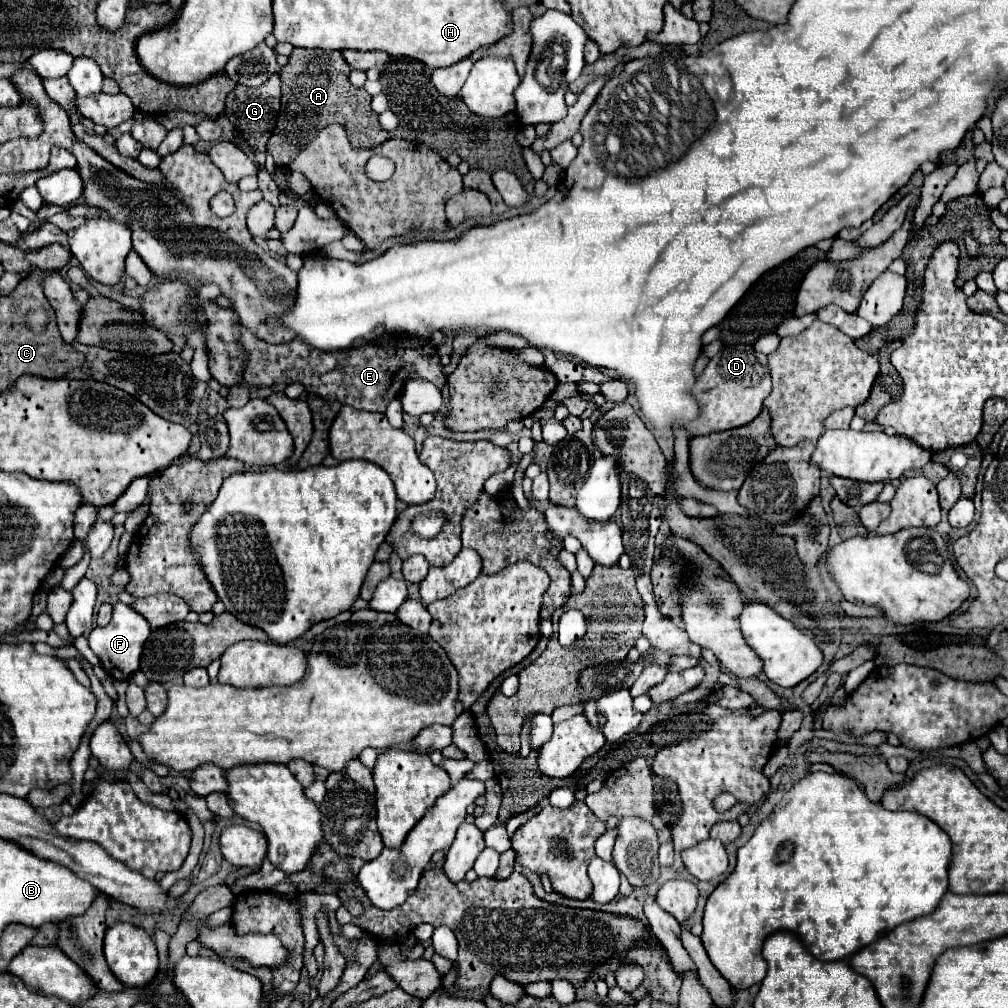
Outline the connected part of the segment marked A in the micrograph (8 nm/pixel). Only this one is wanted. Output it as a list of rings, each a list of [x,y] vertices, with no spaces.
[[[293,50],[287,66],[283,66],[279,74],[283,82],[281,112],[275,132],[267,144],[267,152],[273,156],[277,166],[291,162],[301,152],[301,148],[305,148],[315,138],[317,132],[313,130],[319,130],[333,122],[345,124],[353,148],[373,148],[389,138],[389,132],[379,128],[377,114],[371,110],[371,96],[363,88],[351,86],[349,72],[351,68],[339,50]]]

